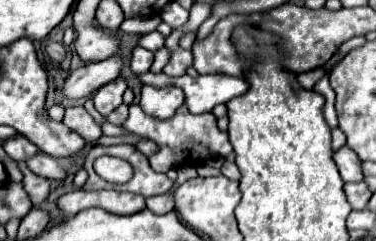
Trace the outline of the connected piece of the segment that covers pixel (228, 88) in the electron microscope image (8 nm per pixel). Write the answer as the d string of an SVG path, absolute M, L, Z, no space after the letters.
M143 73L139 75L143 83L153 87L181 87L185 93L185 105L191 113L207 113L215 105L227 103L233 97L245 95L249 85L241 77L227 77L227 75L199 75L191 79L189 75L181 77L167 77L165 73Z

